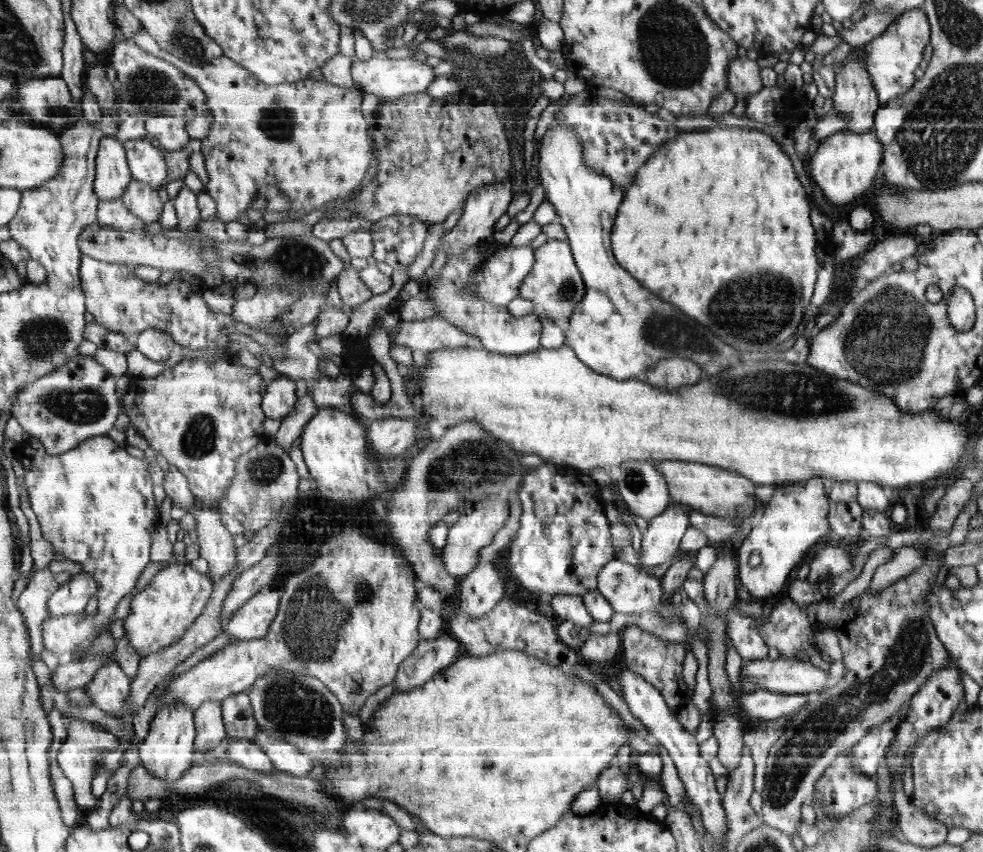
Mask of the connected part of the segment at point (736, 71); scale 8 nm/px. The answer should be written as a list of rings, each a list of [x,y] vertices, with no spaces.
[[[747,56],[733,60],[733,64],[729,64],[727,88],[733,90],[739,98],[759,92],[763,88],[763,84],[761,84],[761,74],[759,74],[757,62],[747,60]]]

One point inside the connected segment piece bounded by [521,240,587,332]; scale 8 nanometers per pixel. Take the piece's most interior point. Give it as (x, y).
(557, 285)

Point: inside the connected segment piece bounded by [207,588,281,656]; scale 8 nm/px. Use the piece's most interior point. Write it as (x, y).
(253, 622)

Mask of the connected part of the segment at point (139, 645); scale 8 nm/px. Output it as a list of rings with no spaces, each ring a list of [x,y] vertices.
[[[169,564],[159,570],[155,578],[145,586],[145,590],[133,596],[129,616],[123,620],[123,630],[131,652],[137,658],[147,660],[149,656],[155,656],[181,642],[195,620],[205,614],[205,606],[209,604],[213,590],[215,580],[193,570],[189,564]]]

